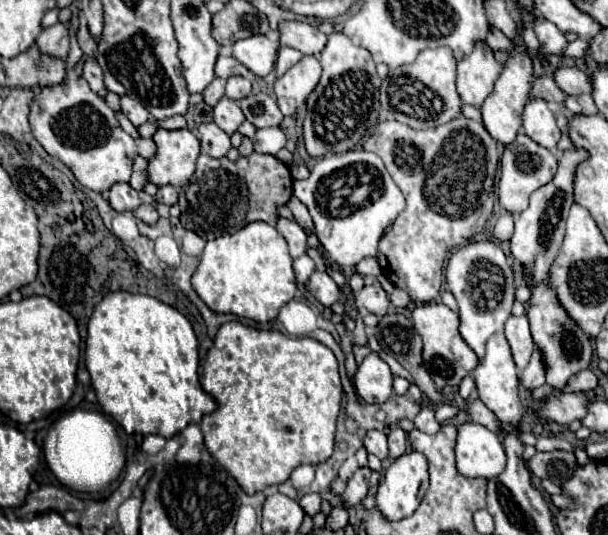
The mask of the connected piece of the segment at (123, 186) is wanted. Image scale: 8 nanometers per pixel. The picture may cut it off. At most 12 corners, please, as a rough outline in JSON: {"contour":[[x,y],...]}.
{"contour":[[129,183],[109,189],[109,203],[115,211],[135,211],[155,201]]}

